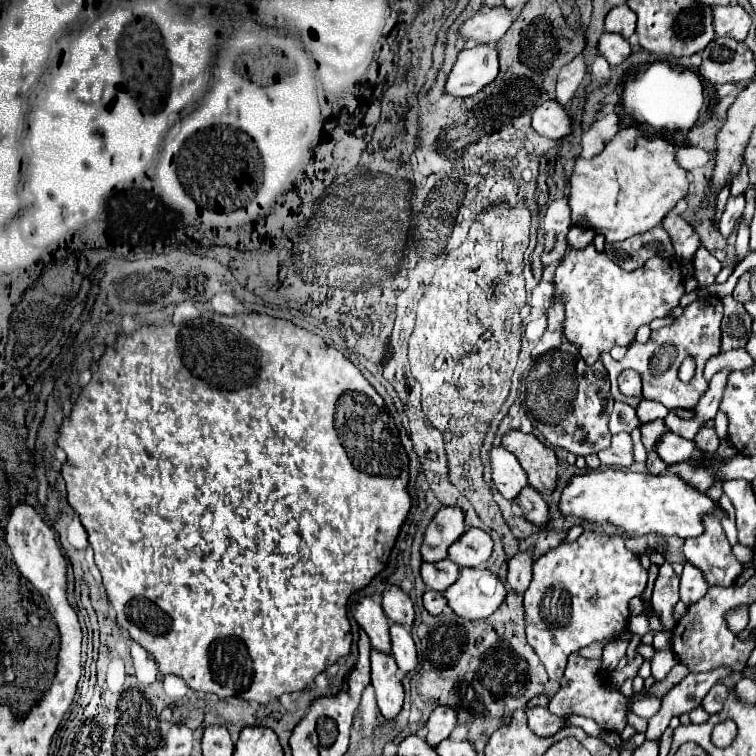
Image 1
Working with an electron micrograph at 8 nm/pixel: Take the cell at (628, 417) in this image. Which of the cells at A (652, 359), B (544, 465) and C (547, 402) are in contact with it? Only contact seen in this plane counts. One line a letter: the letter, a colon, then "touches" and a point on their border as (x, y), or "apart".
A: touches (626, 404)
B: apart
C: touches (608, 419)

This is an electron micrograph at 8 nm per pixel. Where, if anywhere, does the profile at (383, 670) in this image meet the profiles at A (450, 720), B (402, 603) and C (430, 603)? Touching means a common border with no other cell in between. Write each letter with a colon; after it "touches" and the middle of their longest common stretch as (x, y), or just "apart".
A: apart
B: apart
C: apart

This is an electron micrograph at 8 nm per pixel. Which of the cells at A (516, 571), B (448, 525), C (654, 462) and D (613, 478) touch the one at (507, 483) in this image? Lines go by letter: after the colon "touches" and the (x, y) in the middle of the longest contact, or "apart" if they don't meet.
A: apart
B: apart
C: apart
D: apart

